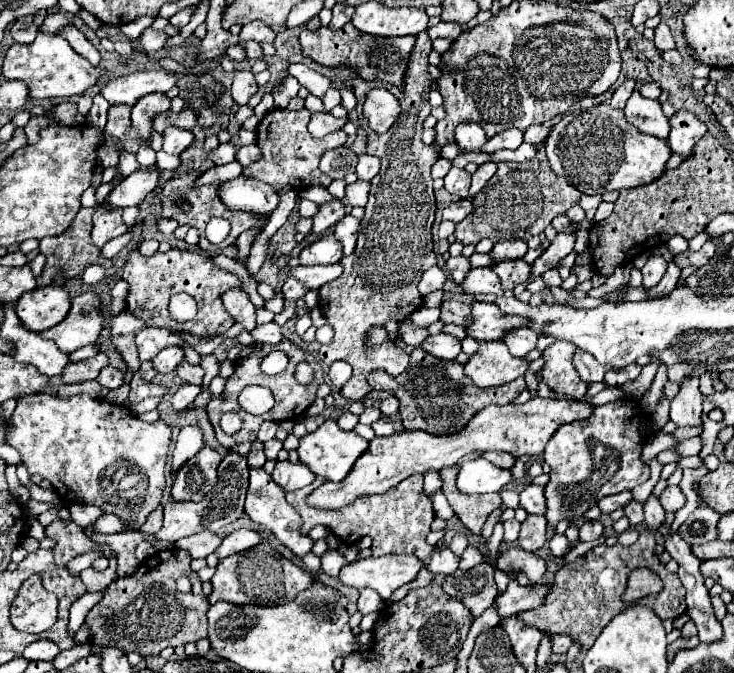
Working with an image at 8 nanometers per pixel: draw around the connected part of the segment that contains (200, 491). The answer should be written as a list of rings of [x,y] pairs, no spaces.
[[[203,446],[201,452],[175,474],[171,490],[173,500],[195,502],[205,498],[217,484],[217,466],[221,460],[223,458],[219,452],[209,446]]]

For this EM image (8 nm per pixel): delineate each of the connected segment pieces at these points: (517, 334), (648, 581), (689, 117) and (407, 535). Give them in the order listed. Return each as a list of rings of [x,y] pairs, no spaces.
[[[519,328],[519,330],[513,330],[509,332],[503,342],[509,346],[509,352],[513,356],[519,356],[519,358],[525,358],[535,346],[537,346],[537,332],[529,330],[529,328]]]
[[[637,568],[631,572],[629,576],[629,582],[627,582],[627,590],[623,594],[623,600],[625,602],[637,602],[649,594],[657,594],[661,592],[661,586],[663,582],[657,580],[657,576],[647,570],[647,568]]]
[[[679,110],[669,118],[671,132],[669,132],[669,146],[673,152],[683,154],[685,158],[691,156],[691,148],[695,142],[707,132],[707,126],[689,110]]]
[[[413,474],[413,476],[405,478],[403,482],[399,482],[385,494],[359,496],[355,502],[351,502],[349,506],[339,508],[339,510],[311,508],[305,502],[305,498],[309,496],[309,492],[313,492],[325,481],[324,478],[317,476],[310,485],[287,494],[287,502],[303,518],[301,534],[309,534],[309,530],[313,526],[321,524],[327,530],[331,530],[335,536],[339,536],[339,540],[343,544],[357,544],[363,536],[371,536],[373,538],[371,548],[373,557],[381,557],[383,554],[415,554],[421,560],[429,560],[433,546],[429,546],[425,538],[431,532],[431,522],[435,518],[435,512],[431,506],[431,498],[423,490],[423,474]]]

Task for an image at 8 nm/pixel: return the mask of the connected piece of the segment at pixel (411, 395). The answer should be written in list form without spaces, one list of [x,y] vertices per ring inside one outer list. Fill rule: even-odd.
[[[415,348],[411,352],[411,366],[413,376],[403,372],[397,378],[377,370],[369,376],[369,386],[375,390],[389,390],[399,398],[399,418],[405,430],[425,430],[435,436],[451,436],[459,432],[481,408],[489,404],[511,404],[527,388],[523,378],[497,388],[477,388],[469,376],[465,376],[463,364],[455,360],[437,360],[423,348]]]

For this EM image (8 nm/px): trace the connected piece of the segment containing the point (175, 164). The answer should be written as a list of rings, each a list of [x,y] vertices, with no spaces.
[[[160,150],[157,152],[156,162],[160,169],[175,170],[181,165],[182,160],[179,156],[167,155],[163,150]]]

